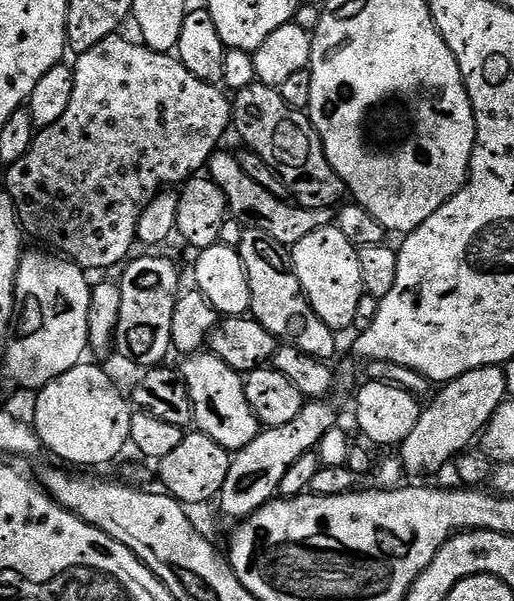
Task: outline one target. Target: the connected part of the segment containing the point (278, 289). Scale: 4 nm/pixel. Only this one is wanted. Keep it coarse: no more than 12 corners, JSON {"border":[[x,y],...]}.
{"border":[[244,228],[250,316],[330,362],[336,330],[308,303],[288,250]]}

